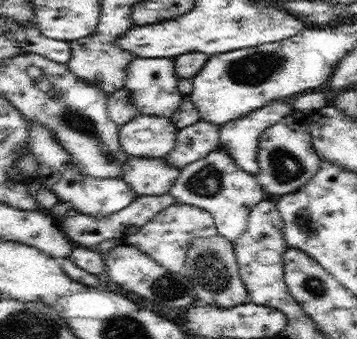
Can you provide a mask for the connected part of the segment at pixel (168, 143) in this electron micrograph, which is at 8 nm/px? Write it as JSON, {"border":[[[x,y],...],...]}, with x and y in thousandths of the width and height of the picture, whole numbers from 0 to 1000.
{"border":[[[401,336],[339,381],[345,431],[364,457],[423,466],[473,460],[499,434],[507,386],[482,348]]]}

